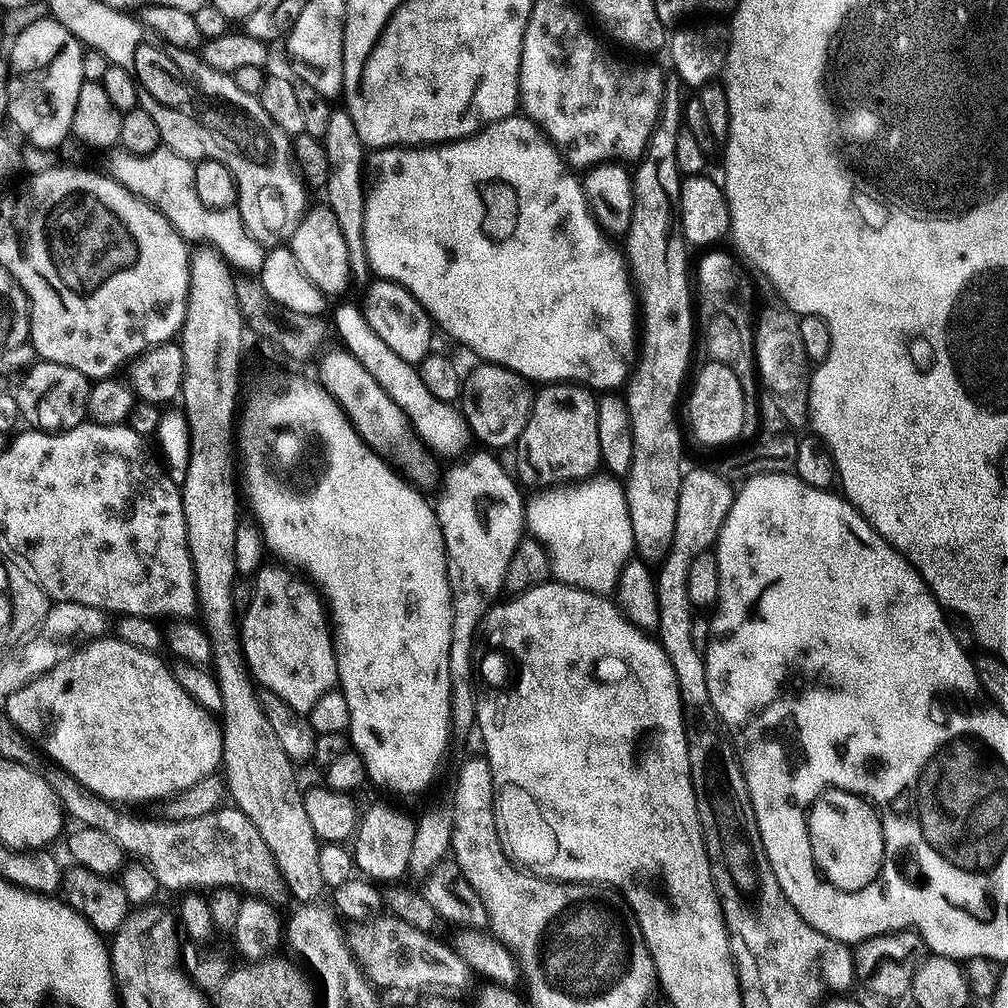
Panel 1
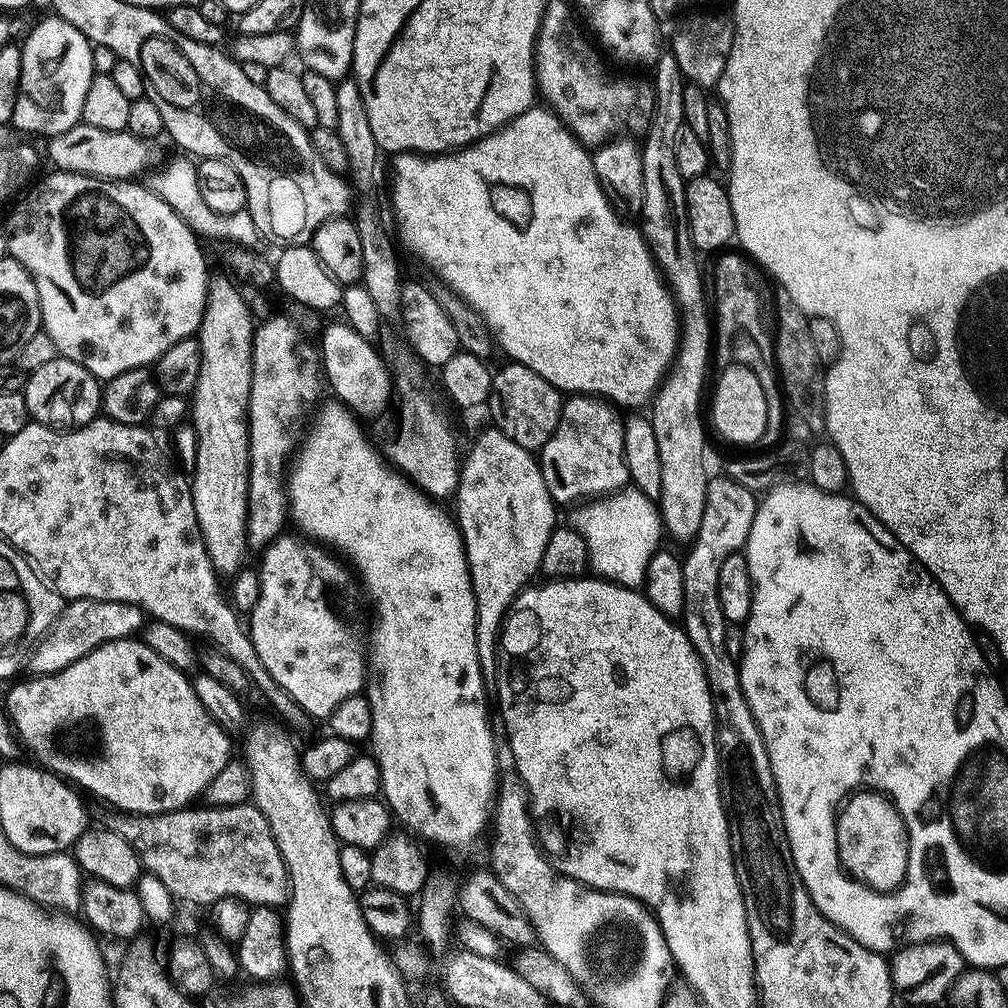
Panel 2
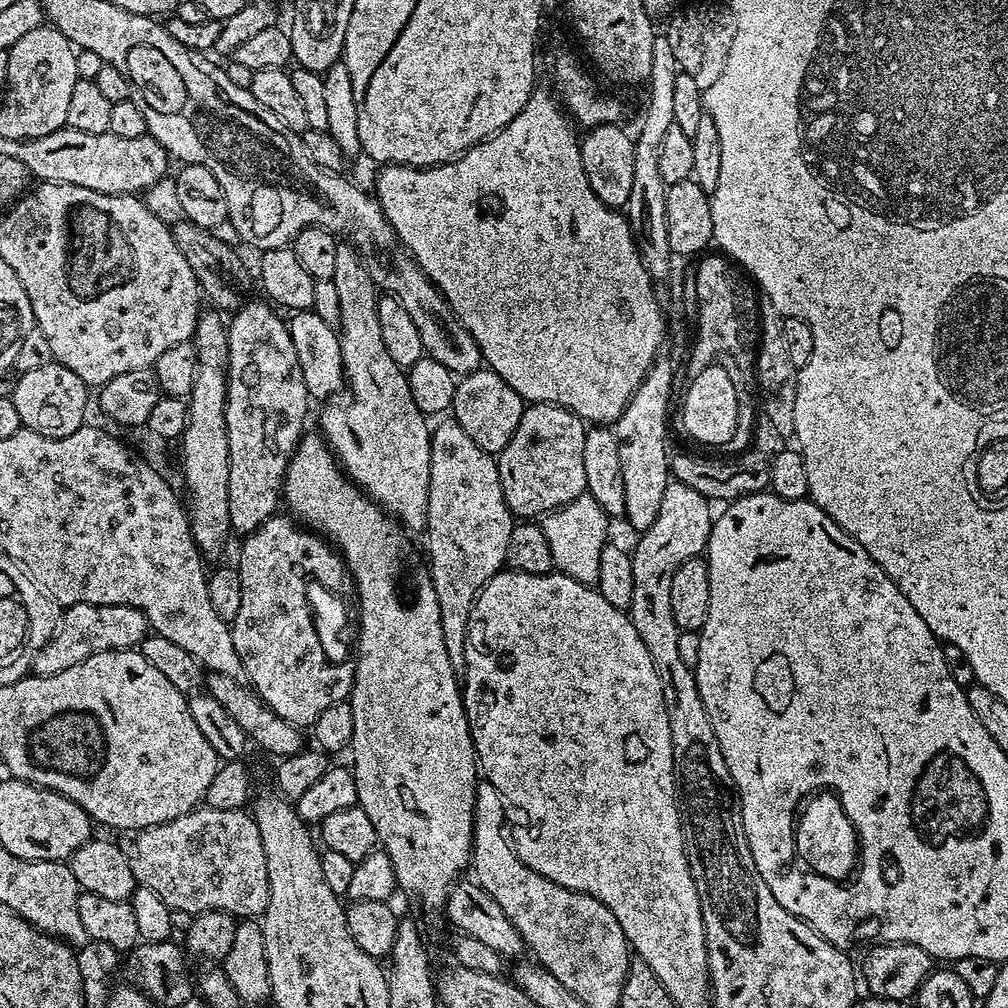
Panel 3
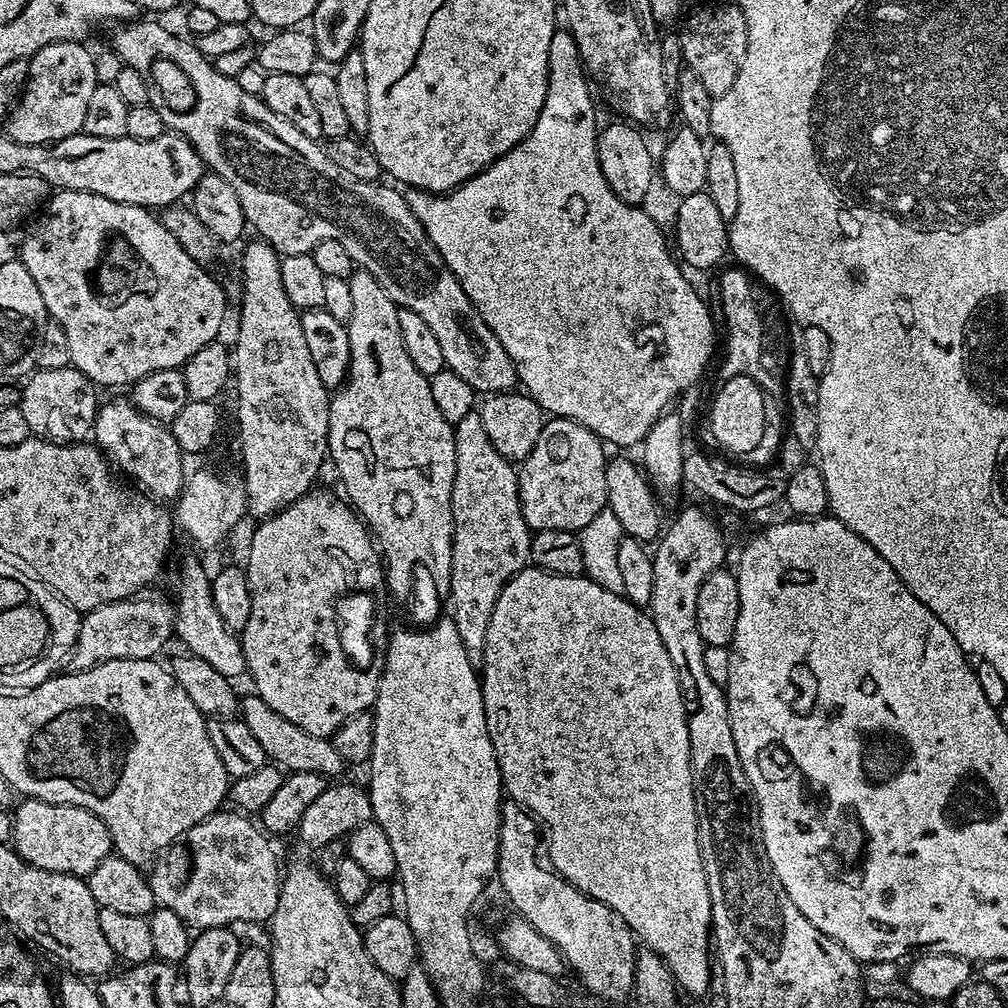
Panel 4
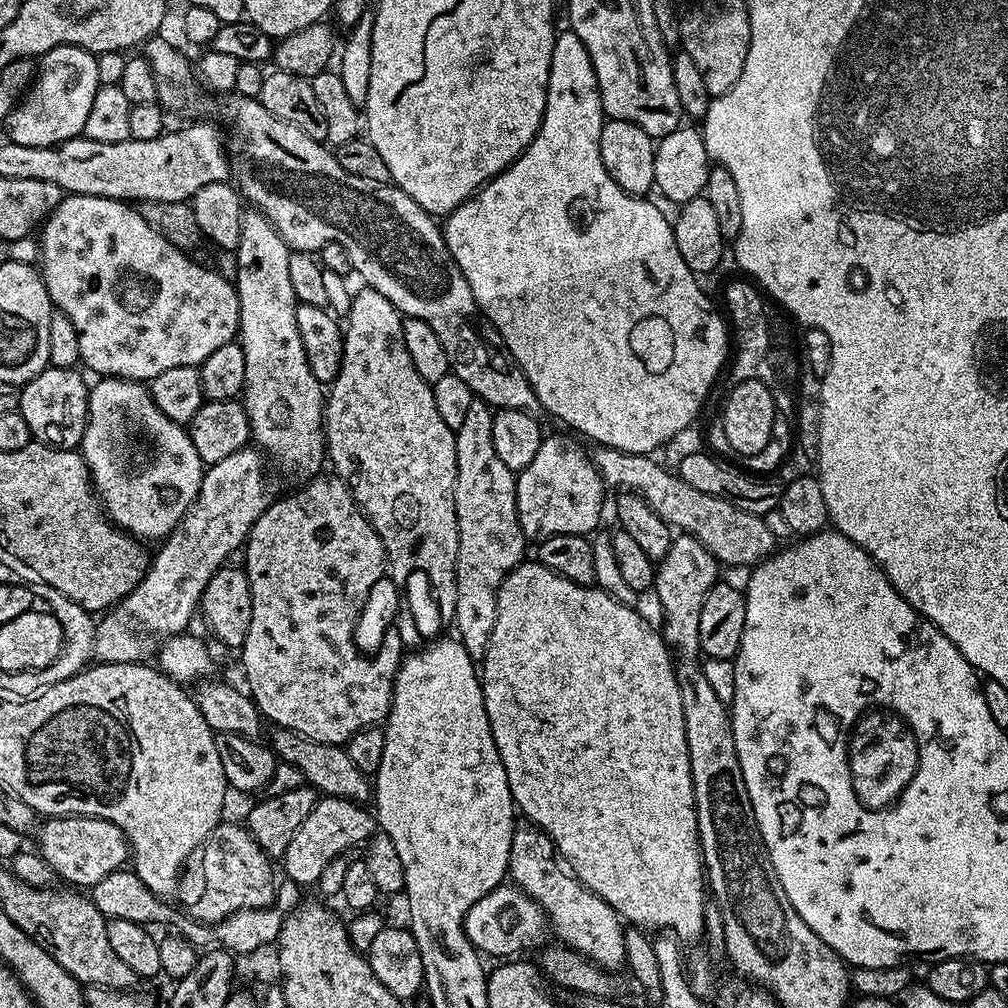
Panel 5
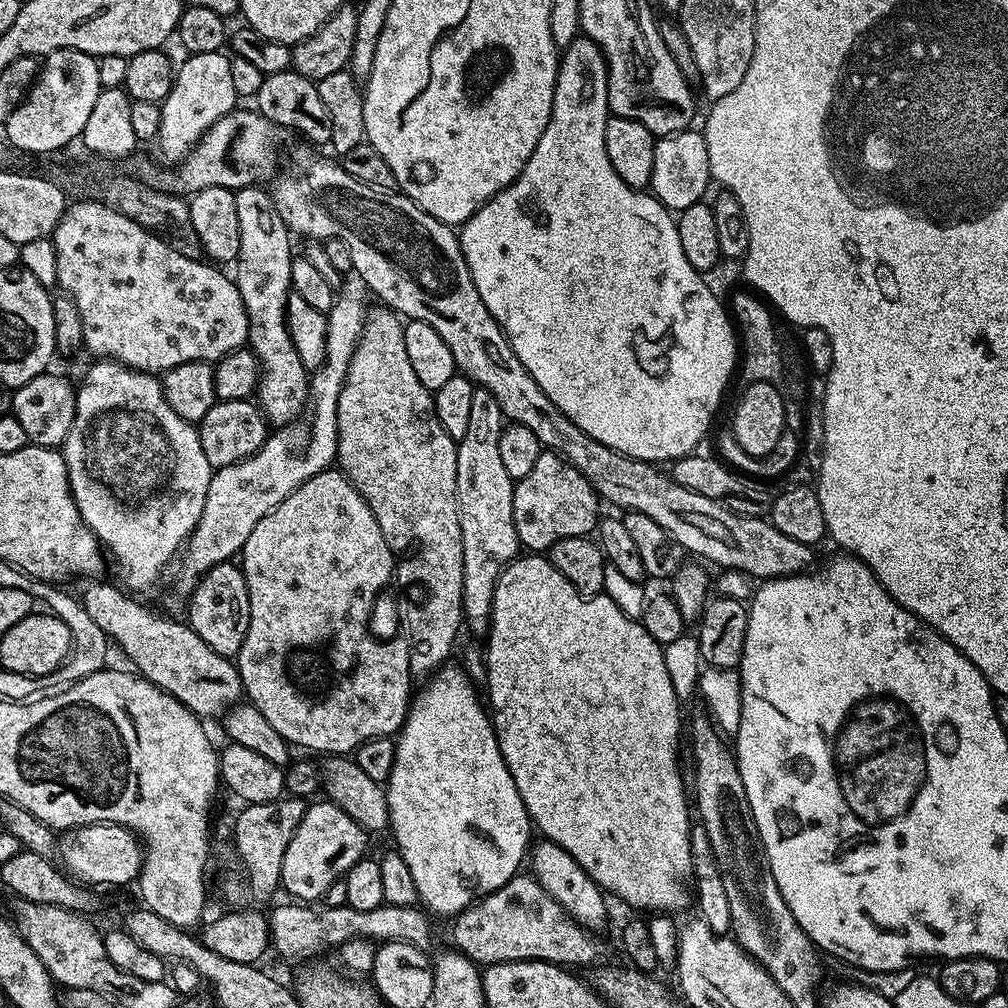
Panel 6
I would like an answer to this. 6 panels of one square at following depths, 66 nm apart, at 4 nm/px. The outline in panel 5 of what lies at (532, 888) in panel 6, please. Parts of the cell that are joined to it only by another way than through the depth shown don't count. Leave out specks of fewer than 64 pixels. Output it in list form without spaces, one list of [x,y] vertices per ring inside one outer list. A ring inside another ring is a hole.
[[[512,882],[500,884],[474,902],[464,919],[464,929],[477,952],[485,957],[500,956],[496,958],[516,958],[527,948],[539,949],[548,940],[548,934],[550,936],[549,917],[545,911]]]

